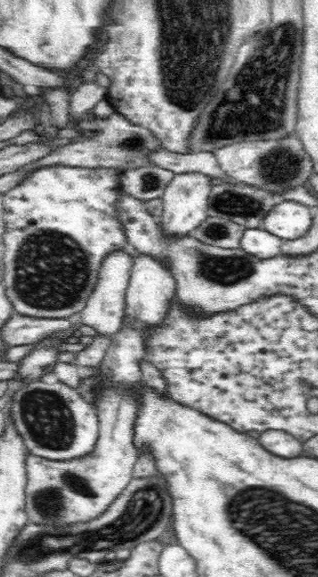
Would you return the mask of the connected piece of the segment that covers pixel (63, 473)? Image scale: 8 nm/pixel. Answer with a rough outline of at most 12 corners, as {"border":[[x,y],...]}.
{"border":[[134,258],[122,325],[90,373],[92,451],[24,457],[32,523],[98,518],[132,479],[149,339],[177,289]]}

